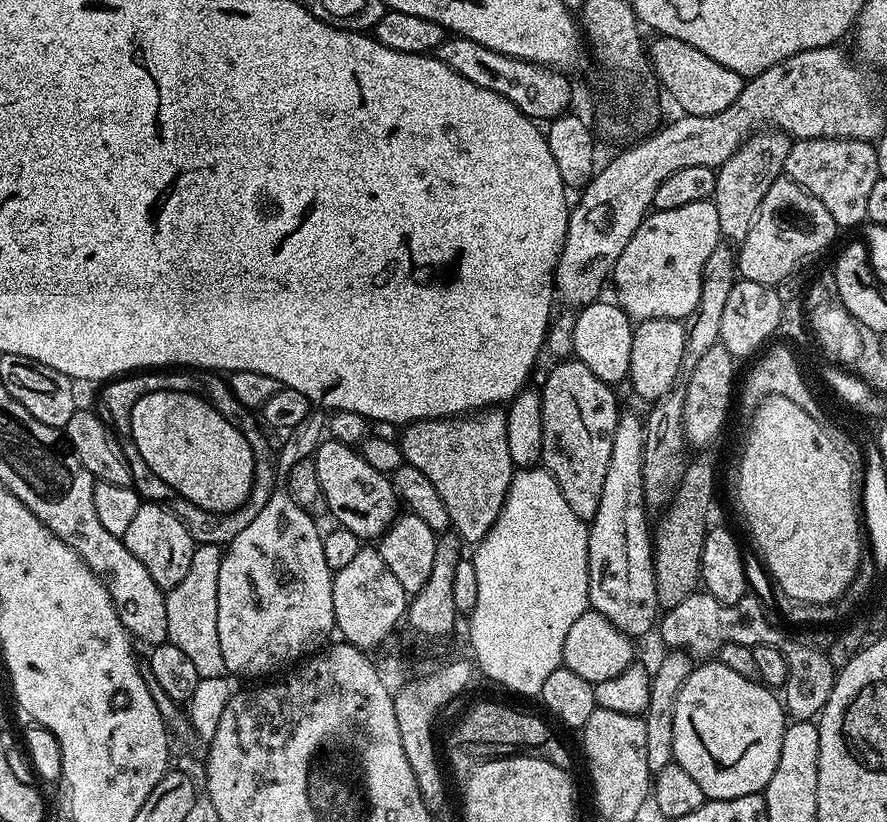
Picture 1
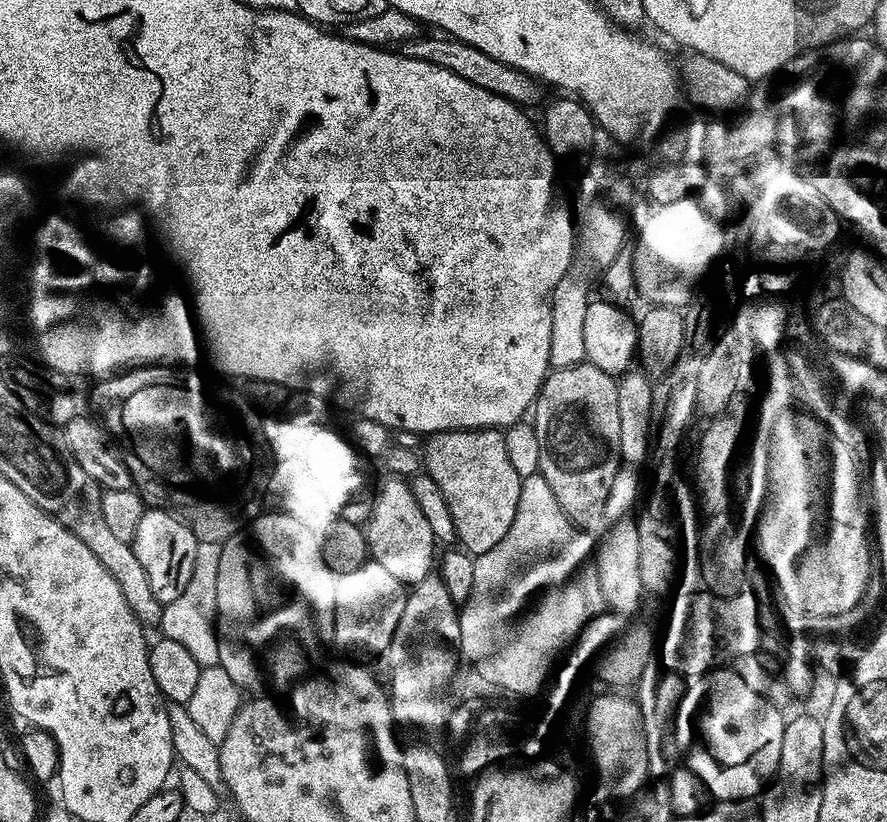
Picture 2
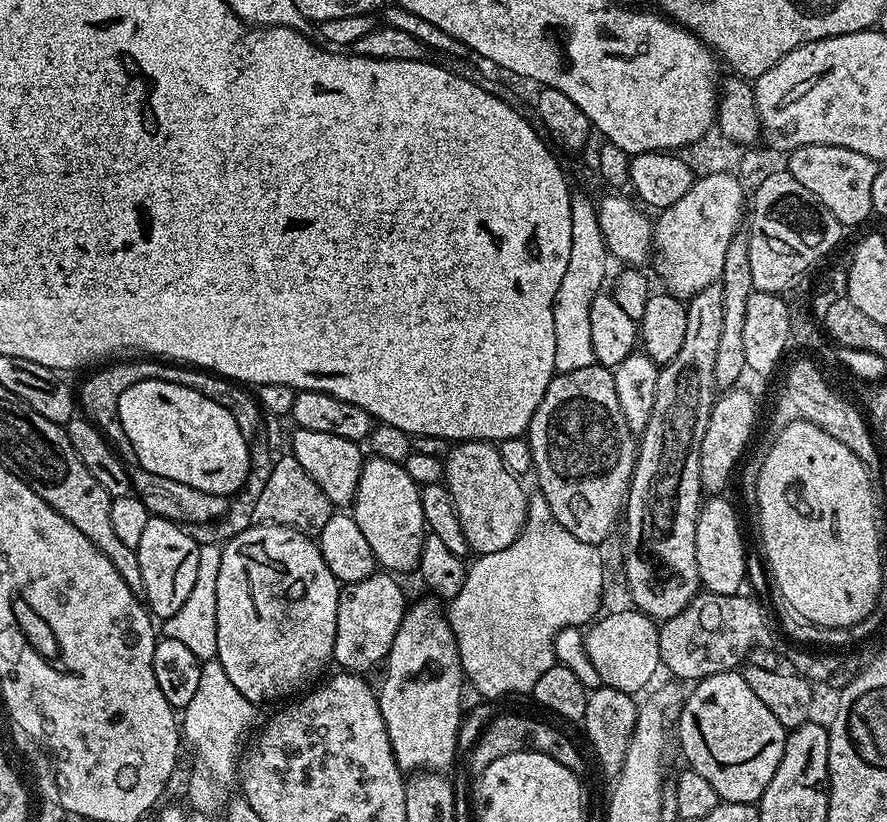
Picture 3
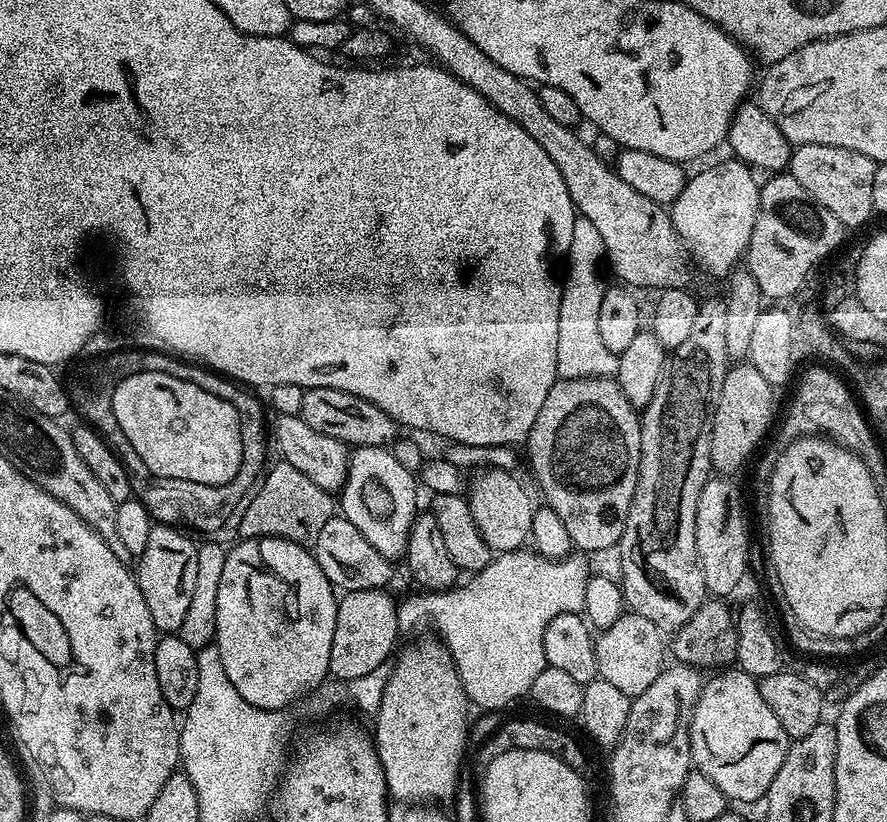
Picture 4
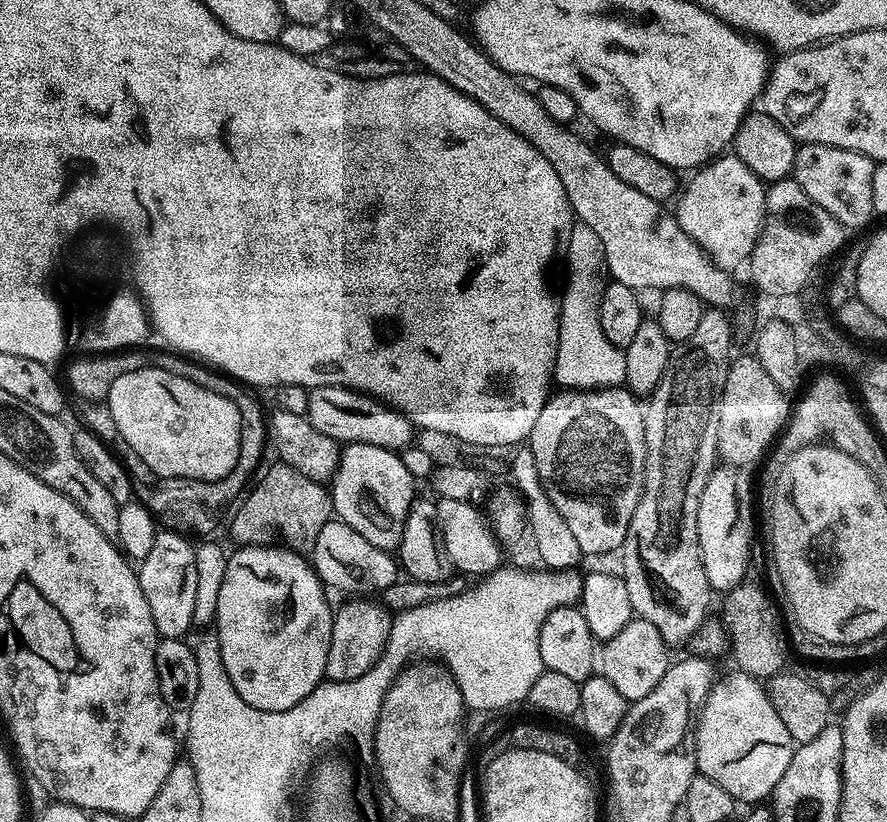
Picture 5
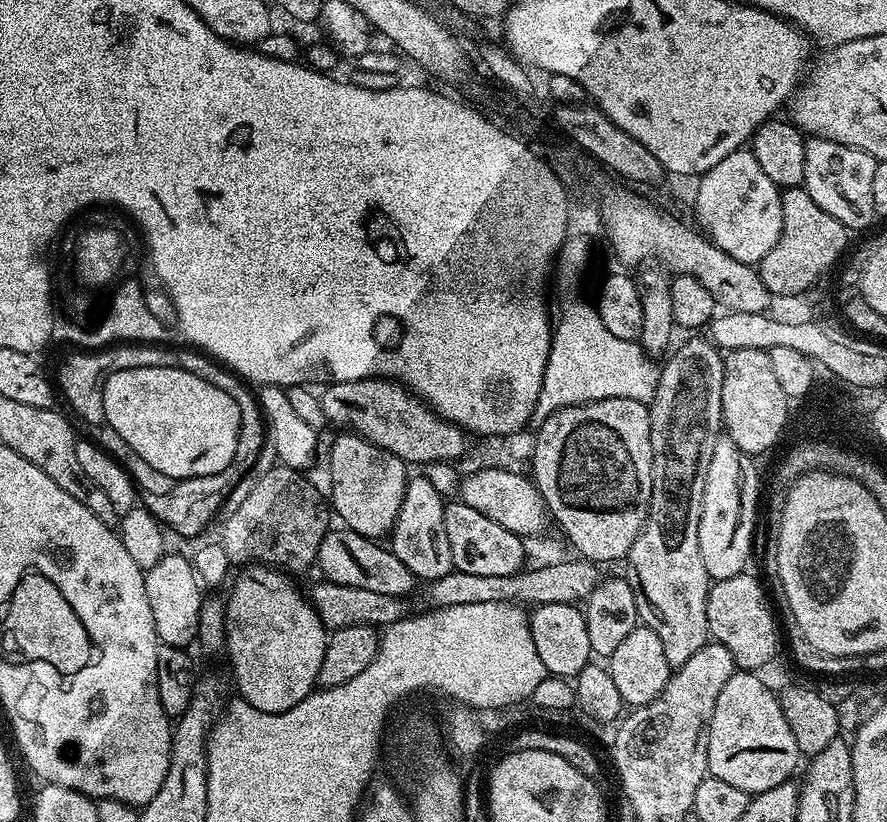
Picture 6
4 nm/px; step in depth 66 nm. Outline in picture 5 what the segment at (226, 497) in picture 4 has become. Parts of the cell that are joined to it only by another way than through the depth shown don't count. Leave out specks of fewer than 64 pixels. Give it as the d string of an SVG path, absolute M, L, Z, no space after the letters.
M249 397L239 405L240 436L238 462L224 479L170 479L159 481L156 486L140 481L135 485L135 499L151 510L152 516L169 531L191 536L210 533L220 522L226 508L233 505L253 479L252 474L261 467L261 460L268 446L267 419L265 412L257 405L256 399Z

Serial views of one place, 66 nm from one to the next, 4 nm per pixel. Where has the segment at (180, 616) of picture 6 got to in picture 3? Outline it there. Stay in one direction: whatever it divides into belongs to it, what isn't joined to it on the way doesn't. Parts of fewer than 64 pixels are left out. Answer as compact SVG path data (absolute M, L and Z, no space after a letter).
M149 515L142 538L135 549L138 570L142 570L142 596L157 621L166 621L182 610L182 602L186 602L194 587L194 577L198 575L199 548L200 545L190 532L179 523Z

